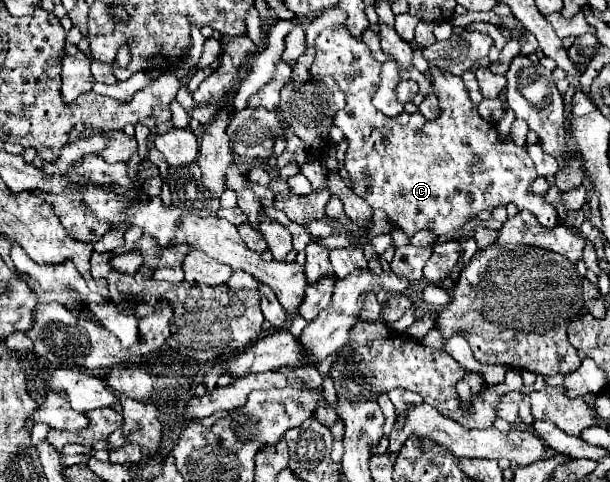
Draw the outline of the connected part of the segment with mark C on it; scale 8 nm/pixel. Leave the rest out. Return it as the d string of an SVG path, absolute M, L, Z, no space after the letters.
M335 25L321 31L313 47L312 81L320 76L333 77L347 95L347 105L335 115L335 125L349 141L345 169L353 191L373 209L383 209L407 237L423 229L431 229L435 235L459 233L481 211L507 203L529 209L547 229L557 225L555 207L529 191L537 171L525 147L517 147L511 137L499 139L495 125L479 117L461 77L441 73L431 65L431 83L441 109L435 121L427 121L421 113L387 117L371 103L379 87L381 65L371 57L363 41L349 35L345 25Z

